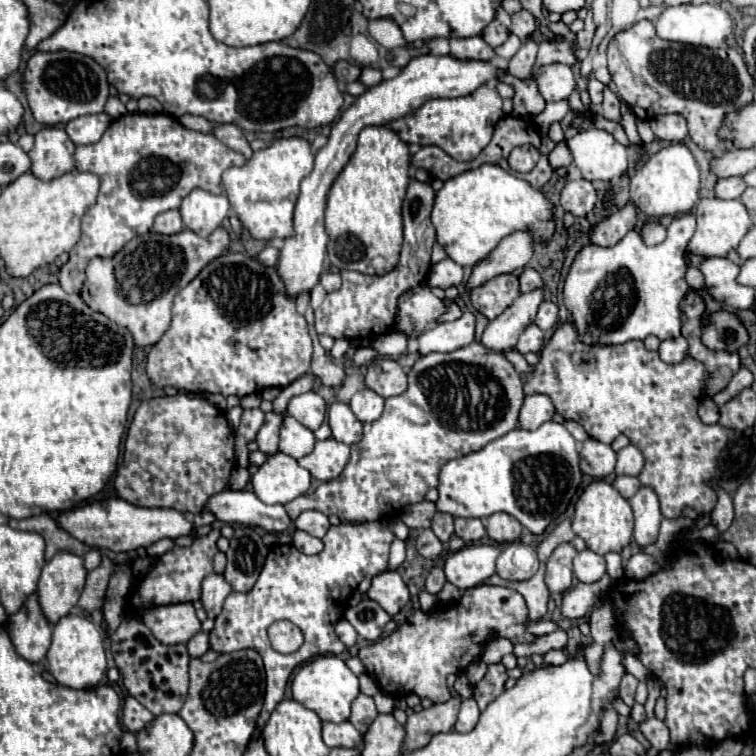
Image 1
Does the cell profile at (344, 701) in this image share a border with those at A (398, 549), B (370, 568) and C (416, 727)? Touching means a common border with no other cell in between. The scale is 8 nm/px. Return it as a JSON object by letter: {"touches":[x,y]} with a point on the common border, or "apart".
{"A":"apart","B":{"touches":[318,655]},"C":"apart"}

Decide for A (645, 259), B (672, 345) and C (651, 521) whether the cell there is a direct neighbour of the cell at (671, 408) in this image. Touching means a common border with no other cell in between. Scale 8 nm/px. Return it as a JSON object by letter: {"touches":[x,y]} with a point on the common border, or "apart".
{"A":{"touches":[599,344]},"B":{"touches":[667,362]},"C":{"touches":[657,498]}}

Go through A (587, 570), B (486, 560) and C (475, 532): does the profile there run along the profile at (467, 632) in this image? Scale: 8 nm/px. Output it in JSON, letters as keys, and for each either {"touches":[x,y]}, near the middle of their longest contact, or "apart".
{"A":"apart","B":{"touches":[474,585]},"C":"apart"}

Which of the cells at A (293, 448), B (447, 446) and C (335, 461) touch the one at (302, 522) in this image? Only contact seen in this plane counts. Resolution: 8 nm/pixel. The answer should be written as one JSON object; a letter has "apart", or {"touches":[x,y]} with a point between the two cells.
{"A":"apart","B":{"touches":[312,509]},"C":"apart"}

